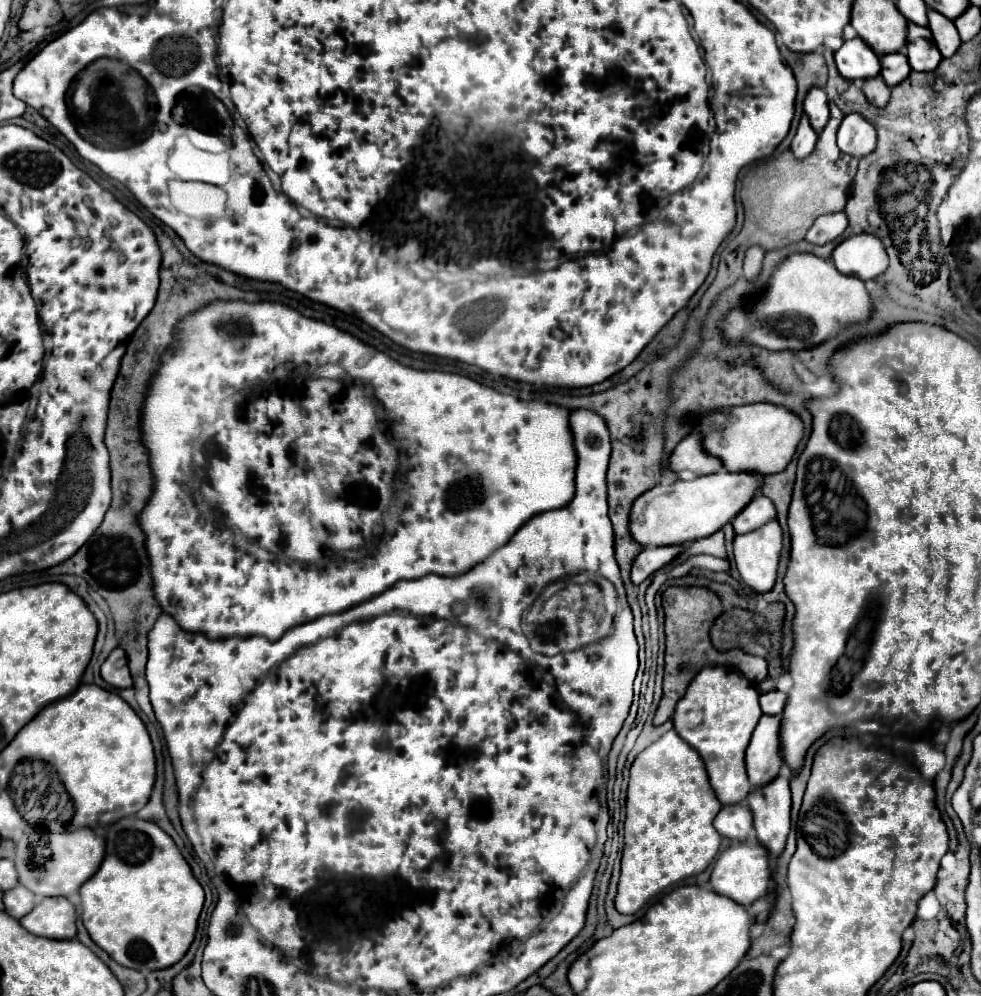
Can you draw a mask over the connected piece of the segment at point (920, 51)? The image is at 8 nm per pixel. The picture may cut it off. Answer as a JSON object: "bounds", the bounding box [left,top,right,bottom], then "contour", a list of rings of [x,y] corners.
{"bounds":[907,24,943,72],"contour":[[[909,24],[907,58],[909,58],[909,66],[917,72],[931,72],[939,66],[943,56],[935,48],[935,42],[931,40],[931,30],[929,28]]]}

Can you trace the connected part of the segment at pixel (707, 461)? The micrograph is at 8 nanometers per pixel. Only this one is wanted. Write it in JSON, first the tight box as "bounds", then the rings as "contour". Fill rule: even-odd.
{"bounds":[669,434,723,476],"contour":[[[689,434],[683,438],[675,450],[669,456],[669,468],[673,472],[693,472],[695,476],[705,476],[705,474],[715,474],[723,470],[723,464],[719,464],[713,456],[707,456],[707,452],[701,450],[701,436],[699,434]]]}

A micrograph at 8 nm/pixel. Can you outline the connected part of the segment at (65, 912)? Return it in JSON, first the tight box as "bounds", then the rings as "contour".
{"bounds":[21,898,77,940],"contour":[[[43,898],[37,908],[21,918],[21,924],[35,936],[69,940],[77,934],[75,906],[67,898]]]}

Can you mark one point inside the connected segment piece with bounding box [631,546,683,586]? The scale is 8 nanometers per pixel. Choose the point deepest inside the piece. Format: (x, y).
(650, 559)

